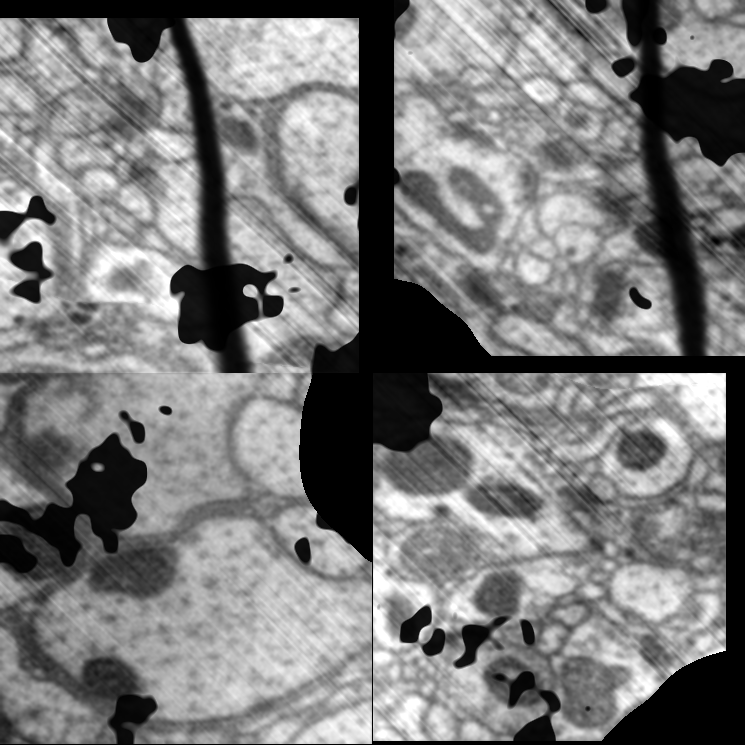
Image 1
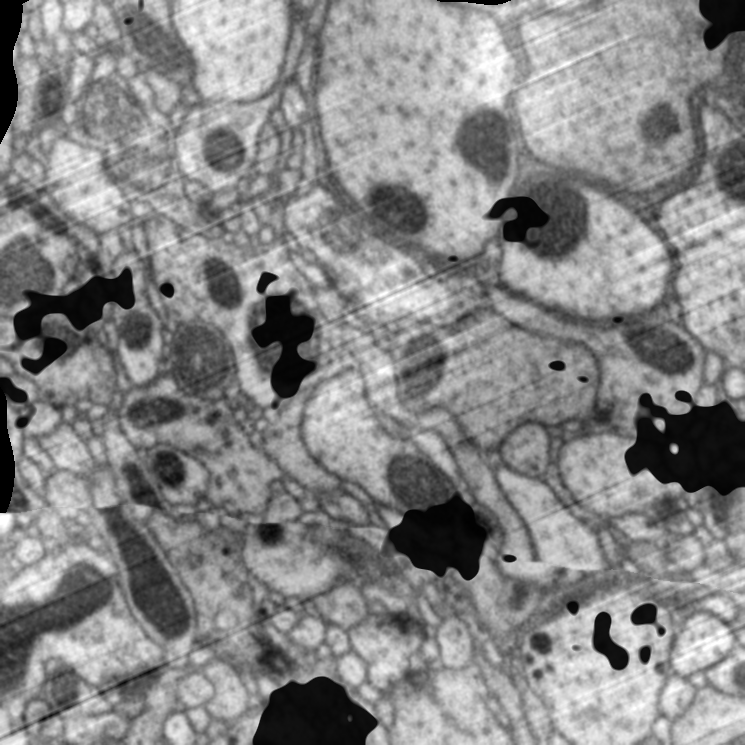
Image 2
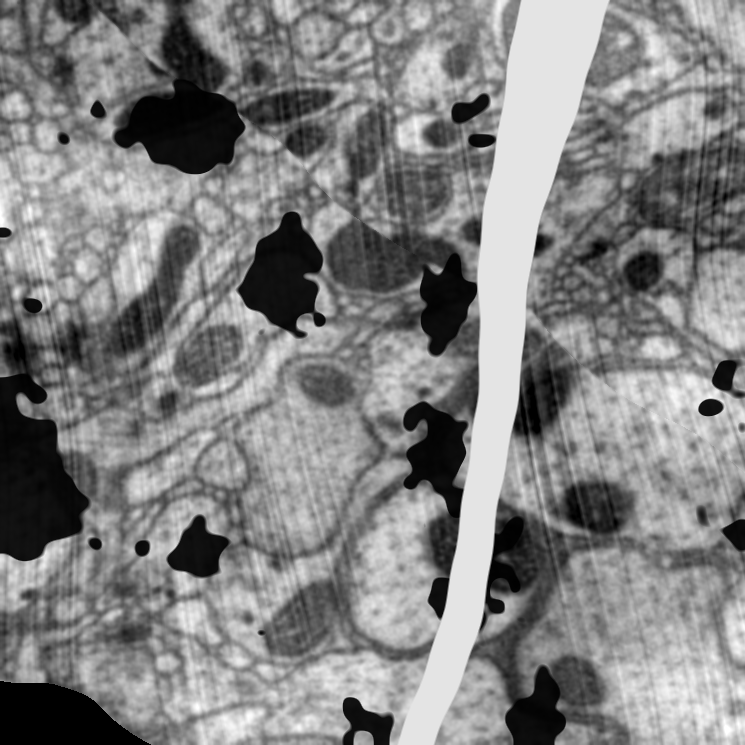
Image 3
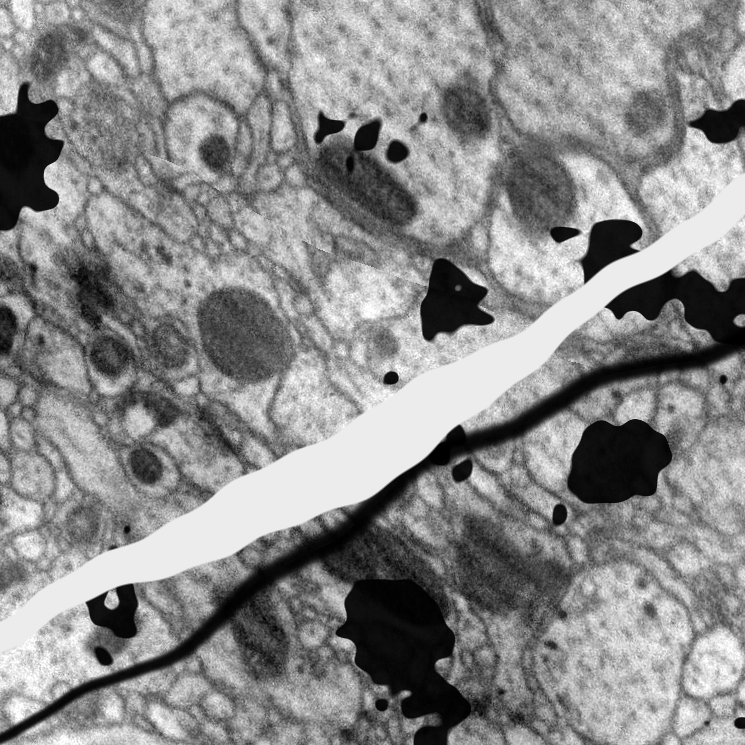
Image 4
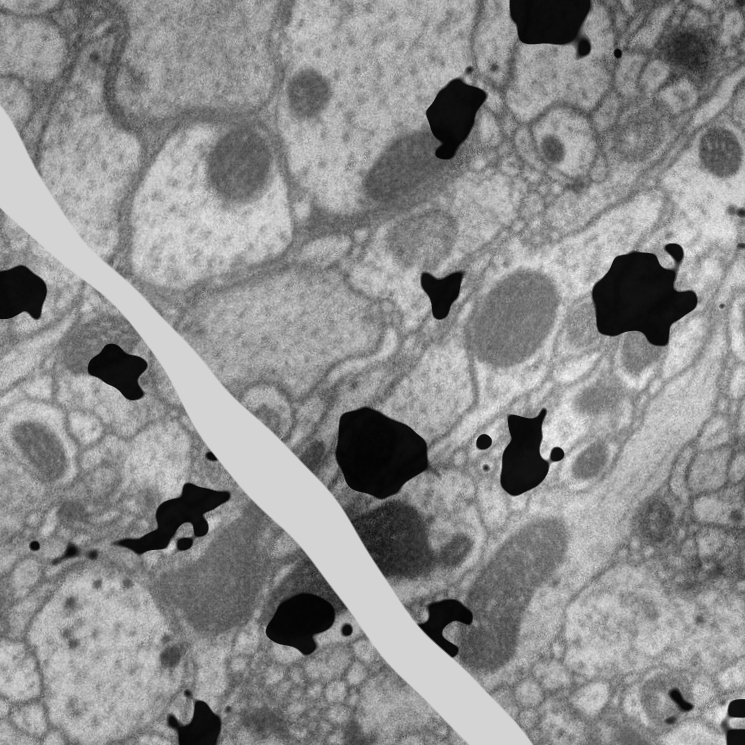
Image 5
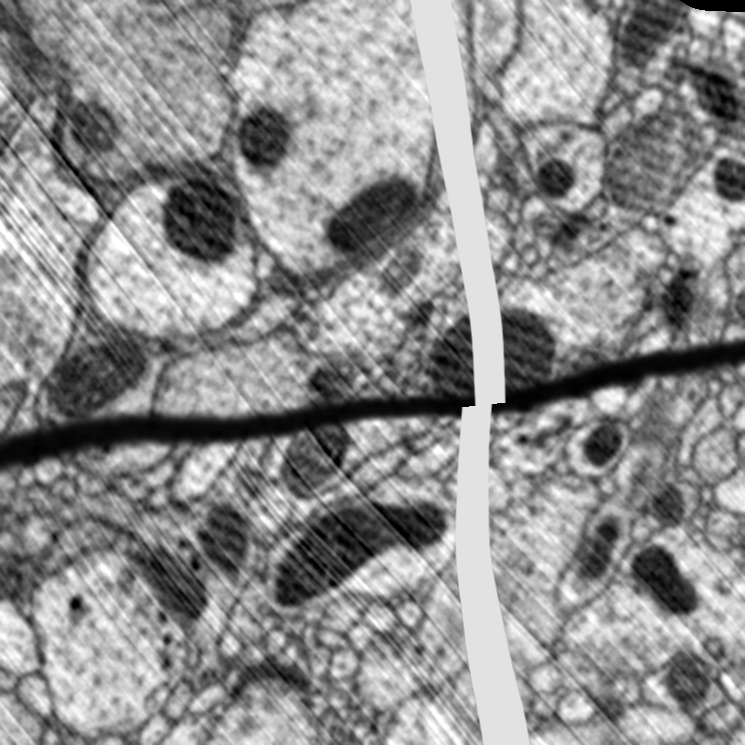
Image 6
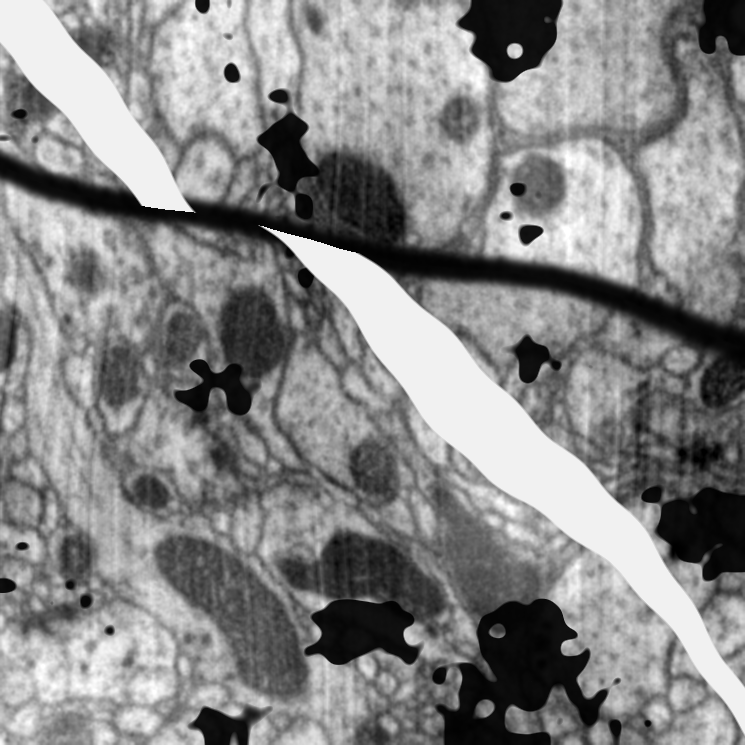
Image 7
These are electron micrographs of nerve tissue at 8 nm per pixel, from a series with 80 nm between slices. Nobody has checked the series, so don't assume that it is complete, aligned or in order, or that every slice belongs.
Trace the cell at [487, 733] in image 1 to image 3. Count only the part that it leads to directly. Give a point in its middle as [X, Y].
[417, 14]

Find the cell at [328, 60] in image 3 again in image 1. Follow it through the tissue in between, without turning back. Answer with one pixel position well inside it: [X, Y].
[406, 718]

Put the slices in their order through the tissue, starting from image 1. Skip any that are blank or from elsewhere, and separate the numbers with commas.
1, 2, 3, 6, 4, 5, 7

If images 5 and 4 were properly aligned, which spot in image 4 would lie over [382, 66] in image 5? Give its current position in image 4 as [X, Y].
[384, 69]

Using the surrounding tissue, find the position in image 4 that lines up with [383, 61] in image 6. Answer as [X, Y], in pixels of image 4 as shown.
[343, 32]

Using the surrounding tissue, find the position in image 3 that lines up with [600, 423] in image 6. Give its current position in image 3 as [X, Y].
[320, 151]

